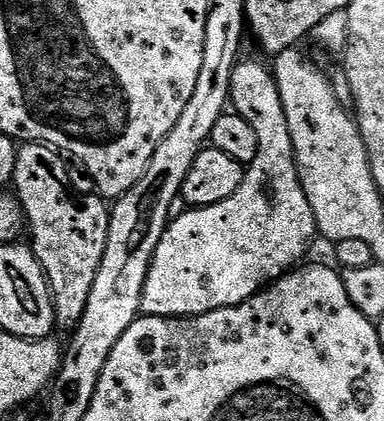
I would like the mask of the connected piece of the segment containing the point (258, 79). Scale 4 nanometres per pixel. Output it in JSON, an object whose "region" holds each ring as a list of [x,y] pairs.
{"region":[[[240,60],[233,71],[230,108],[237,115],[241,115],[241,119],[245,119],[245,123],[251,124],[254,133],[257,134],[257,159],[253,159],[253,163],[246,166],[241,187],[237,187],[237,191],[233,191],[233,195],[229,195],[229,199],[225,199],[221,203],[213,203],[209,207],[201,207],[200,209],[188,208],[186,213],[181,215],[180,218],[168,224],[161,243],[157,243],[157,251],[153,255],[153,263],[149,267],[149,275],[145,279],[145,287],[141,295],[141,307],[139,308],[140,314],[149,317],[196,317],[202,313],[217,311],[221,307],[239,305],[243,301],[249,300],[260,289],[270,285],[278,277],[283,276],[285,273],[290,273],[292,269],[296,268],[304,260],[302,257],[306,255],[307,248],[311,245],[311,240],[316,240],[317,230],[315,228],[313,207],[309,207],[309,199],[305,195],[303,184],[299,178],[293,139],[289,135],[289,119],[285,119],[285,107],[281,103],[281,95],[275,82],[274,72],[268,66],[266,69],[259,61]]]}

